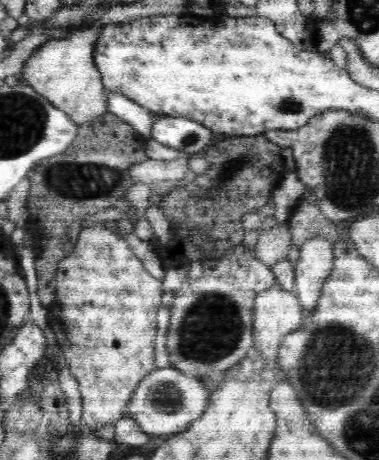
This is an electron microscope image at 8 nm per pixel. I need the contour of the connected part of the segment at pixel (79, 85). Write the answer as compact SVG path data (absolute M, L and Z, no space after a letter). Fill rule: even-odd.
M97 22L96 25L67 33L65 37L49 40L26 60L19 72L23 83L33 87L78 127L90 127L98 123L98 119L104 118L109 111L106 106L107 89L94 63L94 46L98 43L98 31L102 27L104 25Z

